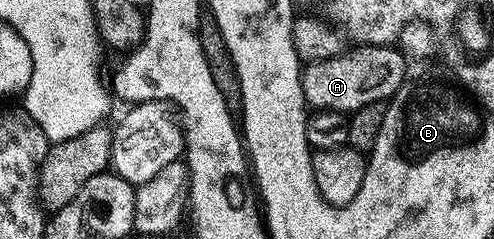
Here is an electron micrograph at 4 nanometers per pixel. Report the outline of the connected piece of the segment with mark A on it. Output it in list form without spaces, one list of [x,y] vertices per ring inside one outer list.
[[[362,46],[358,52],[349,51],[330,58],[309,63],[303,69],[300,81],[304,102],[317,113],[336,112],[351,114],[367,104],[387,101],[404,85],[404,60],[406,56],[396,46]]]

